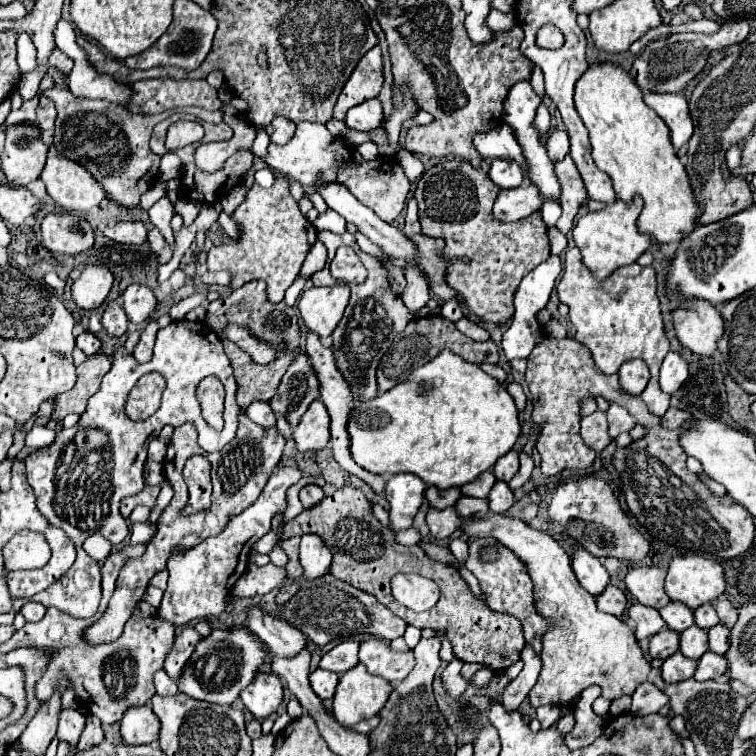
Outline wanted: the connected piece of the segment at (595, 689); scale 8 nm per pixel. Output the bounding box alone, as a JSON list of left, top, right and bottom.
[564,686,604,750]

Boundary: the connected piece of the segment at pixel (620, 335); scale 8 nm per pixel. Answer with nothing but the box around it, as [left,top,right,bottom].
[558,248,670,416]

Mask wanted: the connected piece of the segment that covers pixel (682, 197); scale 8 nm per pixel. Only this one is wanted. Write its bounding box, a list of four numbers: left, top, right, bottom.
[574,62,696,244]

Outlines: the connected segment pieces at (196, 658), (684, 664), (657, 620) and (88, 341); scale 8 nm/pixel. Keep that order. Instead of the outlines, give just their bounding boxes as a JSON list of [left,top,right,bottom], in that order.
[[178,626,268,706],[662,652,696,684],[628,602,666,638],[76,332,100,356]]

